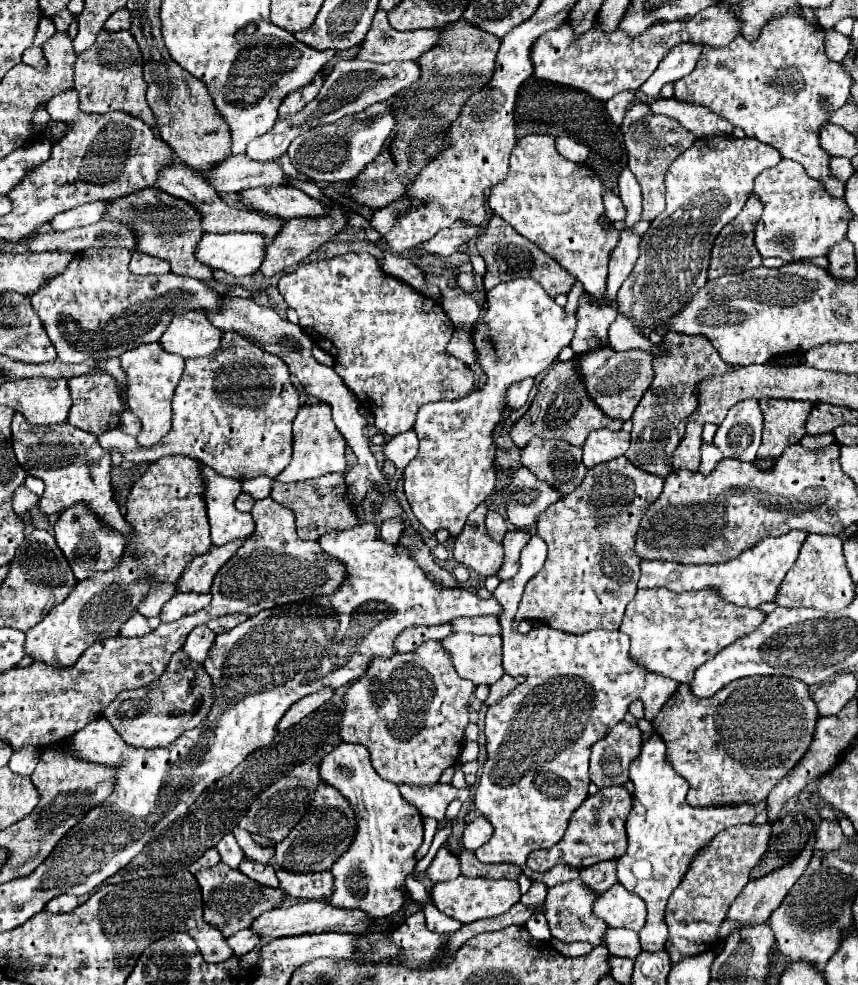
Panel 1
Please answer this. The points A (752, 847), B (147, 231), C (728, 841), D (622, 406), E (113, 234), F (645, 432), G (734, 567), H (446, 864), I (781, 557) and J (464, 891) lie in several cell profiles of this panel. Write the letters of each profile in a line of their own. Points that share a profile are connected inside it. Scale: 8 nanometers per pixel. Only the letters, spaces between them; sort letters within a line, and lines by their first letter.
A C
B
D
E
F
G I
H
J

